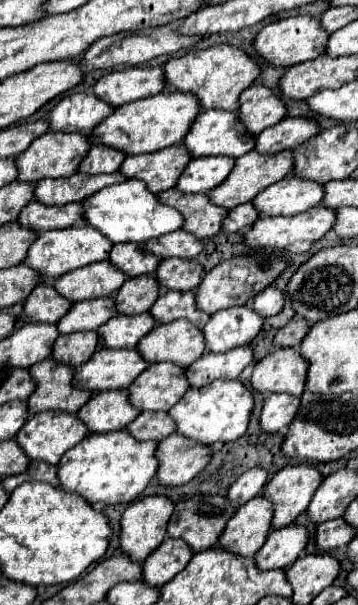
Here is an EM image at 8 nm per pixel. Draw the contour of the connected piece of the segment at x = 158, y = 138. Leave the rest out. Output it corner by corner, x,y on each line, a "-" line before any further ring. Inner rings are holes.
178,91
158,93
116,107
104,121
100,121
100,125
92,129
90,143
116,147
126,155
152,153
156,149
180,143
182,137
188,133
188,127
196,115
198,115
198,103
190,93
178,93

